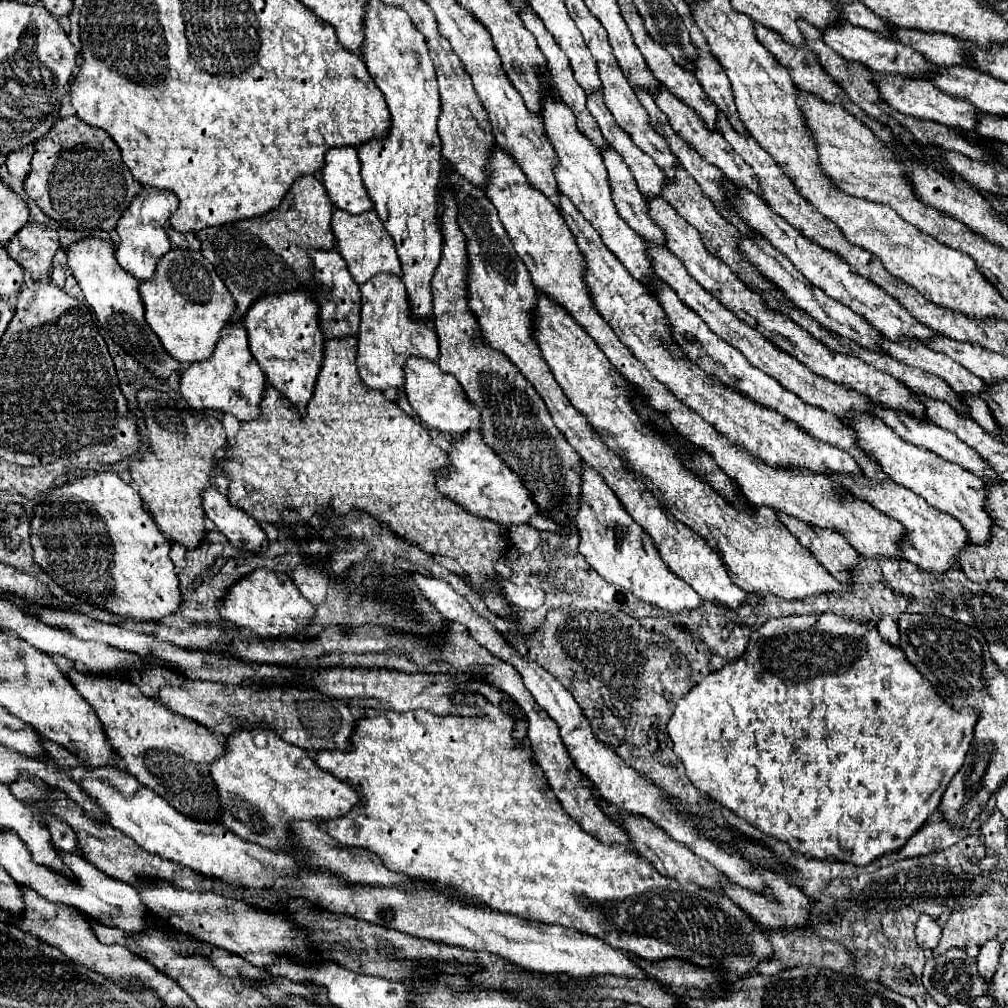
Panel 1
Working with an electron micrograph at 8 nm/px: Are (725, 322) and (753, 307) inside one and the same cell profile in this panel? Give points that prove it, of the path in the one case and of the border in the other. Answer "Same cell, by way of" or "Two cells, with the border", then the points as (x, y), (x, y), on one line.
Two cells, with the border (705, 289), (711, 292), (713, 296), (716, 296), (717, 300), (723, 306), (729, 308), (737, 318), (749, 324), (751, 328), (760, 332), (772, 342)

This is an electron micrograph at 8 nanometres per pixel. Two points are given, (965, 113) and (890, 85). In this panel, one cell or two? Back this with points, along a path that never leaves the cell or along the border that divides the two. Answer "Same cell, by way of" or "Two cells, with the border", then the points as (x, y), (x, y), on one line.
Same cell, by way of (960, 117), (938, 115), (905, 108), (890, 89)

